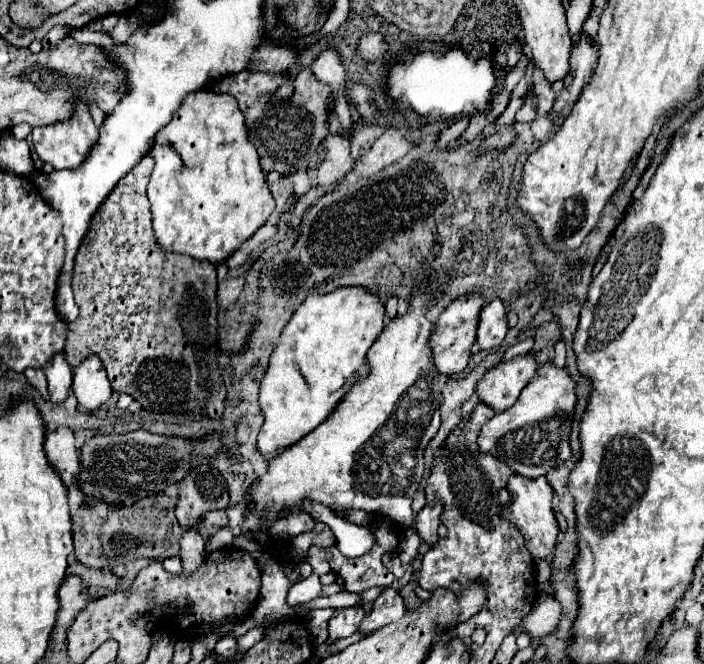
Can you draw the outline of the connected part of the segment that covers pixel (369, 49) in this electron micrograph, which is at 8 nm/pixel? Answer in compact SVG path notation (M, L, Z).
M369 32L361 38L359 42L359 54L365 58L365 60L377 60L381 58L383 54L387 52L387 42L381 38L381 34L377 32Z

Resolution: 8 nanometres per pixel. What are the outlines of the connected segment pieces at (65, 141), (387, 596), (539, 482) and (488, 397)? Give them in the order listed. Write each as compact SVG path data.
M75 100L75 112L69 120L57 122L57 124L51 124L51 126L33 128L31 140L33 140L37 156L43 162L53 164L55 170L61 170L61 168L77 168L85 160L85 156L89 154L89 150L93 148L93 144L97 140L97 132L99 132L99 128L93 124L87 106L81 100Z
M387 586L381 596L373 602L373 610L371 614L367 614L361 624L359 624L359 632L373 632L385 624L391 624L395 620L399 620L405 614L405 606L403 606L403 598L401 594L393 588Z
M515 474L509 478L507 490L513 494L513 502L501 508L501 516L519 528L519 532L525 538L525 546L529 548L529 552L535 560L547 558L551 552L555 552L557 536L559 536L559 524L557 524L557 520L553 516L553 508L551 508L551 500L555 494L553 488L545 480L545 476L525 478L525 476Z
M531 352L515 356L509 362L499 362L489 372L485 372L477 384L479 400L489 404L495 412L511 408L517 402L521 390L535 378L537 368L535 354Z

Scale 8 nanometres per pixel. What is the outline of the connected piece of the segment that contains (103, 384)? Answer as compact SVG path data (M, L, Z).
M87 356L75 370L73 370L73 392L79 404L93 412L103 406L111 398L111 384L107 380L105 368L99 356Z

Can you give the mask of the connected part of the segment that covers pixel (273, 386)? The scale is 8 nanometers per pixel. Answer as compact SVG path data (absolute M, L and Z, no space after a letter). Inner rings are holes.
M337 288L329 294L313 294L307 296L307 300L295 310L287 326L283 328L277 346L271 354L269 368L261 382L261 394L259 404L265 414L265 424L257 436L257 450L265 456L265 460L271 460L277 450L285 450L303 436L307 436L329 412L333 412L333 406L341 402L341 396L349 392L349 384L357 380L357 376L365 376L361 368L365 368L365 356L375 338L381 334L385 326L385 304L379 296L373 296L373 292L365 288Z

